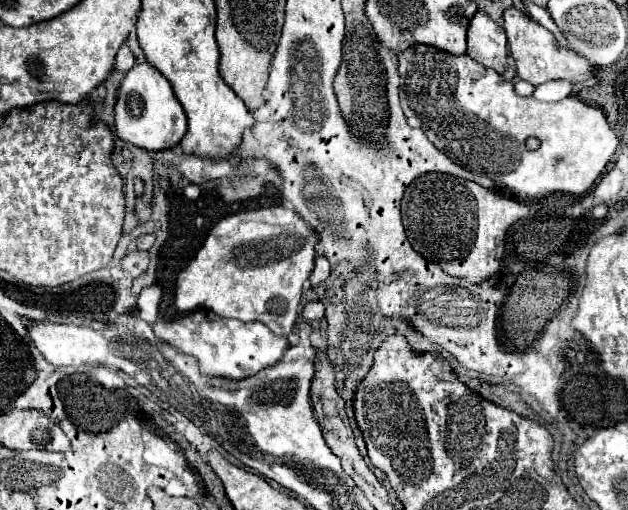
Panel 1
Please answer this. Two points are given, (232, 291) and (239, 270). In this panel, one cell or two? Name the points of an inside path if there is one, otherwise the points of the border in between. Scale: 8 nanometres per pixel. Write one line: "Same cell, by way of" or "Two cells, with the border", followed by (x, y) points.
Same cell, by way of (250, 287)

